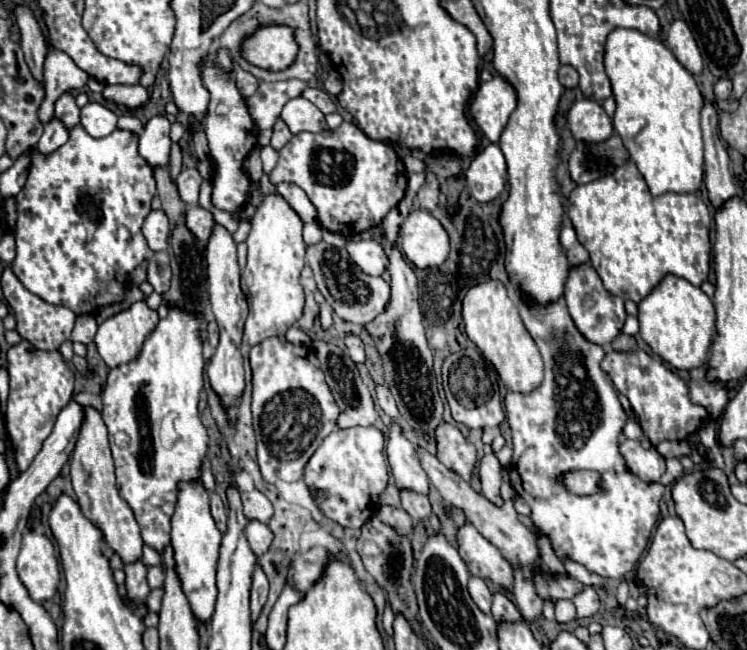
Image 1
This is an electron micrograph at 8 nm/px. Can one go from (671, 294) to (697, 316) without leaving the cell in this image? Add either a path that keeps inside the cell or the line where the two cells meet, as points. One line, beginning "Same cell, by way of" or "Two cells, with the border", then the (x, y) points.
Same cell, by way of (683, 305)

